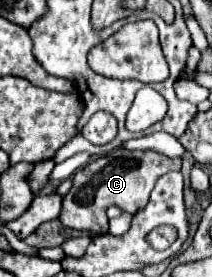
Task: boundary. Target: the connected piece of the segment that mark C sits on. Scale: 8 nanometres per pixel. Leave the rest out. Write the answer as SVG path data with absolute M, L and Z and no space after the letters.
M111 151L105 157L99 157L91 163L87 163L83 169L75 171L73 175L73 185L69 193L63 197L63 209L59 215L59 221L65 227L77 229L77 231L89 231L95 235L107 233L107 207L115 205L127 213L137 213L141 211L147 201L149 193L155 187L155 181L169 173L169 171L179 171L181 169L181 159L169 159L165 155L159 155L155 151Z

